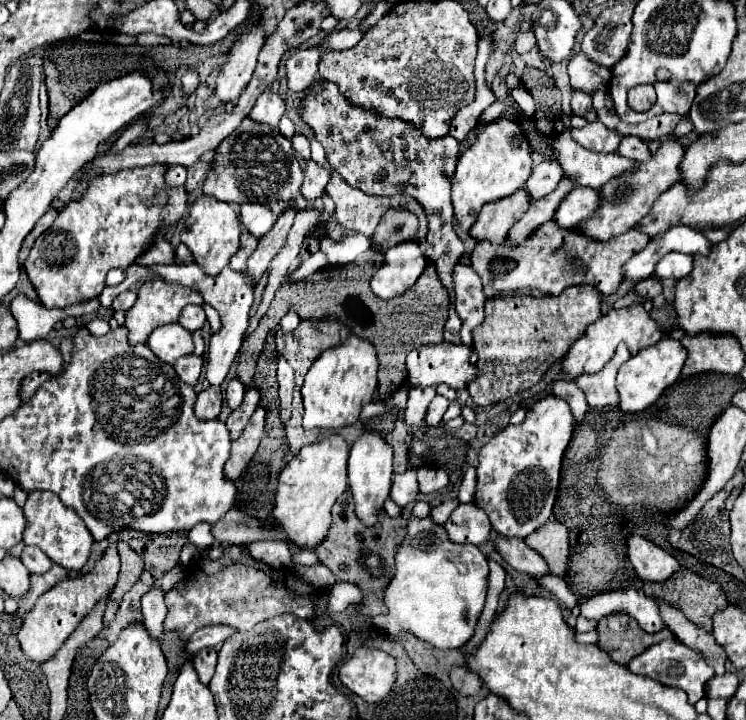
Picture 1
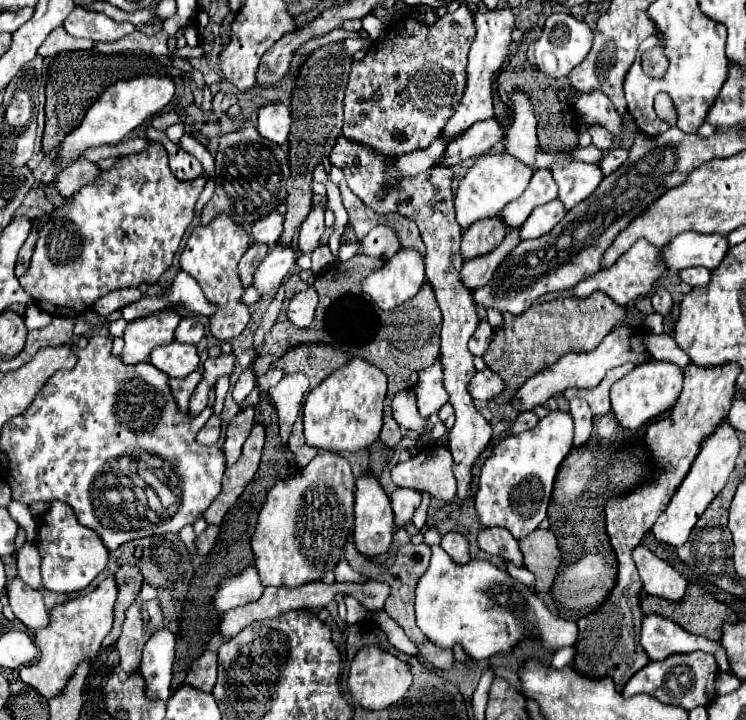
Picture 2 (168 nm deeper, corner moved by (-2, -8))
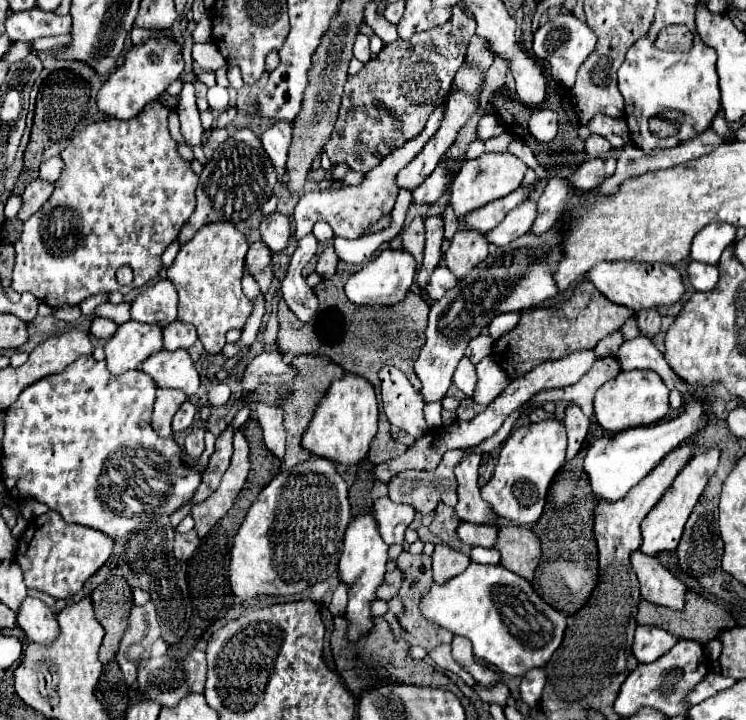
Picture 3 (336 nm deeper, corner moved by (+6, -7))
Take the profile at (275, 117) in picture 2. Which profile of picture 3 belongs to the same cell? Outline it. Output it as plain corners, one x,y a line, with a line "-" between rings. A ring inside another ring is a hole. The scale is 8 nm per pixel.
274,122
268,130
264,130
260,134
260,142
276,168
284,168
290,140
292,140
292,136
290,136
288,122

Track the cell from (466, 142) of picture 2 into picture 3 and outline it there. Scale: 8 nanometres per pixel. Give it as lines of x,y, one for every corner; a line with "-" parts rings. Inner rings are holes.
486,114
484,118
480,118
478,130
476,130
478,138
494,138
494,136
498,136
502,132
504,132
504,126
494,114

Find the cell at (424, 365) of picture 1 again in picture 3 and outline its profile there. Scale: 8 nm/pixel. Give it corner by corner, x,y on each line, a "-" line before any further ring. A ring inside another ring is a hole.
490,356
476,364
476,374
478,384
474,388
472,400
478,404
490,404
510,384
504,370

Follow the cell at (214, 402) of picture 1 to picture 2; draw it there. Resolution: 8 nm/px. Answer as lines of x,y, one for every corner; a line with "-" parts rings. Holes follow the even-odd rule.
212,415
212,419
198,431
196,441
200,445
214,445
218,441
218,437
220,437
220,417

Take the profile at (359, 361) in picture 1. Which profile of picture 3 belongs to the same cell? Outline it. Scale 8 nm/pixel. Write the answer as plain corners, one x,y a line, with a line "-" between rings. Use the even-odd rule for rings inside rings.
346,372
344,378
338,378
330,384
330,390
324,394
310,426
304,430
302,448
314,456
328,458
342,464
358,464
366,454
370,440
378,430
378,400
374,386
358,374

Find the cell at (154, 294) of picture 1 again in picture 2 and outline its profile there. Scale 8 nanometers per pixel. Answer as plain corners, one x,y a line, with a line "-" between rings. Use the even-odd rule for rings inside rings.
160,311
160,315
148,315
146,319
136,319
134,323
128,323
124,331
124,351
120,359
126,365
148,361
154,347
174,341
174,329
180,319
182,317
176,311

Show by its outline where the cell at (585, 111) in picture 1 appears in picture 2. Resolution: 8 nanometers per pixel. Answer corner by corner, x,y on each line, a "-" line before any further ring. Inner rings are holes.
590,127
588,133
592,135
592,145
596,145
600,151
608,151
612,147
614,137
604,127

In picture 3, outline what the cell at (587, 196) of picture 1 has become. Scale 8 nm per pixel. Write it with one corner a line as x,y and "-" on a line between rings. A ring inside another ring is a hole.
530,198
522,206
514,208
492,232
486,234
486,238
496,246
506,246
514,238
520,238
526,232
530,232
530,226
534,224
536,216
538,216
538,206
536,206
536,200

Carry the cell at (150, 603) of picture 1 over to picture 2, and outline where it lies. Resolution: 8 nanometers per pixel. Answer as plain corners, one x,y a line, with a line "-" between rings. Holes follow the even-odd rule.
164,627
144,647
140,675
146,683
146,697
168,701
174,661
174,635

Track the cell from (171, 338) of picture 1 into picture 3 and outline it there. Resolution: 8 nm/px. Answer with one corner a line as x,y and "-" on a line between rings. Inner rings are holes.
160,350
156,354
152,354
146,362
142,362
140,366
160,388
178,388
184,390
186,396
192,396
198,392
200,386
200,376
194,368
194,362
188,354
188,350

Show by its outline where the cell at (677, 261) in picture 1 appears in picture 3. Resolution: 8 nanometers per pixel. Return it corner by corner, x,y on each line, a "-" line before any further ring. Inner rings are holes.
690,262
686,266
686,274
688,274
688,280
692,282
692,286
696,290
712,290
718,282
718,268
716,266
710,266
710,264
702,264
702,262

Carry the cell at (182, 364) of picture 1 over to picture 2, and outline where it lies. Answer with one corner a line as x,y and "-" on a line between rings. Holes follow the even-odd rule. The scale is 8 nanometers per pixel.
194,371
194,375
188,375
186,379
170,379
170,391
172,391
174,401
178,405
178,411
182,411
182,413
188,411
190,395
194,393
200,379
202,379
202,375
198,371

